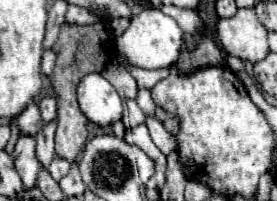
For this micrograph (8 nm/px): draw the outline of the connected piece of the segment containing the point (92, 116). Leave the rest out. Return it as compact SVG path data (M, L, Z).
M90 73L80 79L78 103L82 113L100 127L108 127L122 119L122 99L100 73Z

